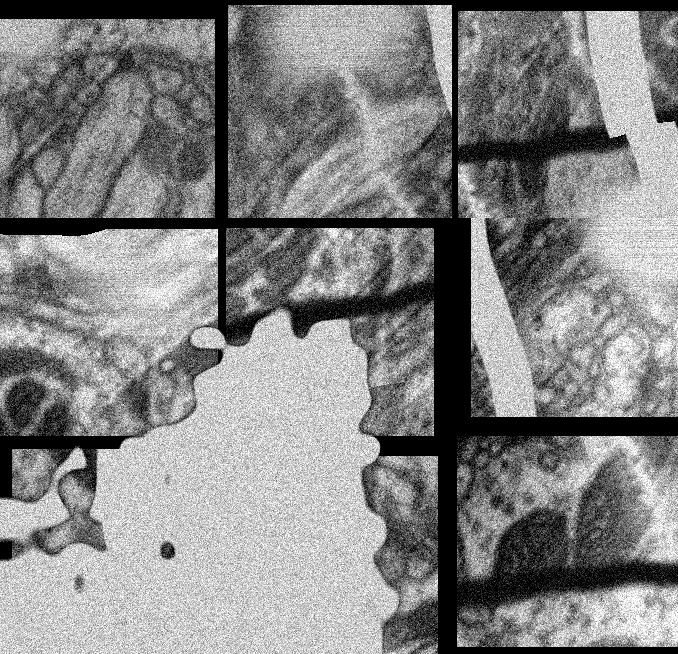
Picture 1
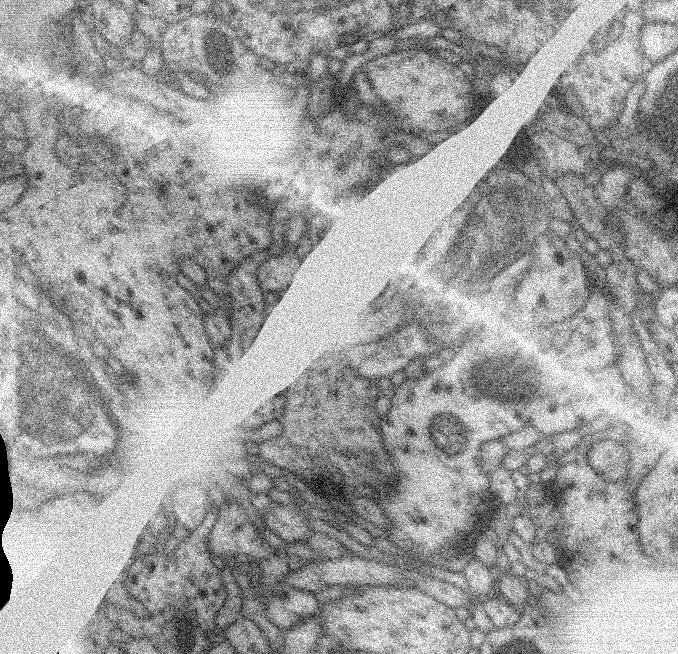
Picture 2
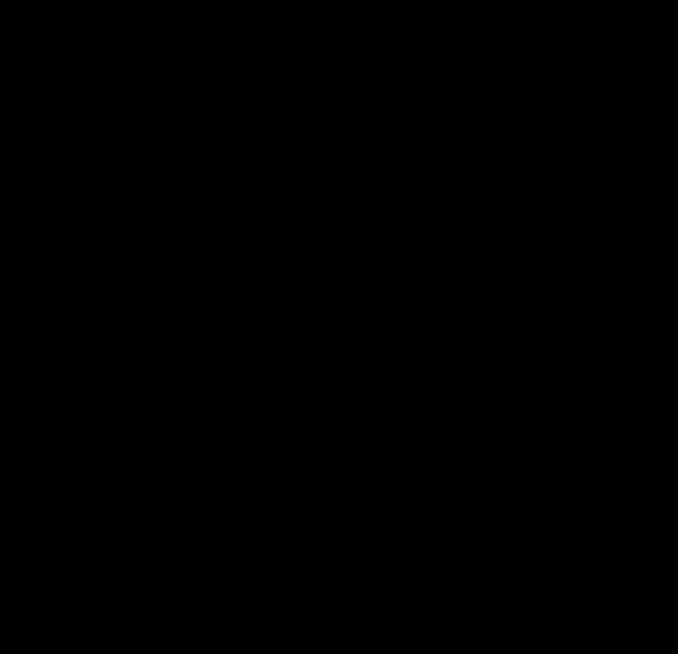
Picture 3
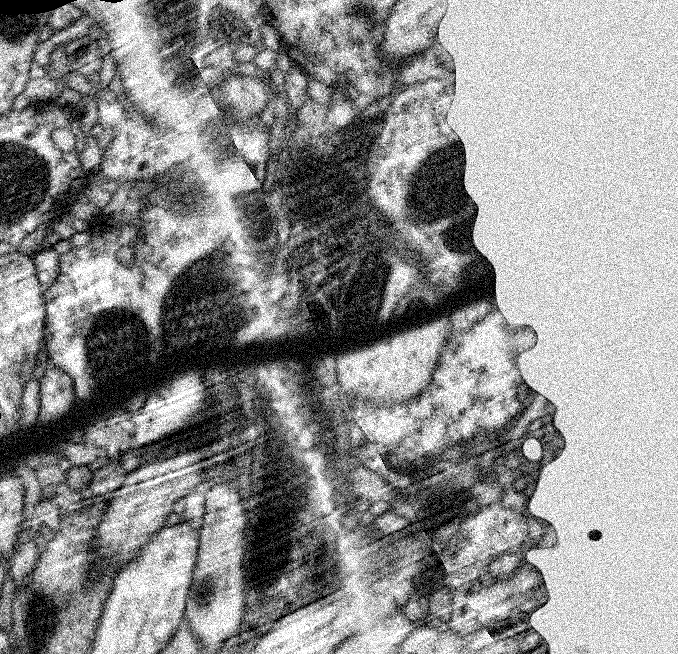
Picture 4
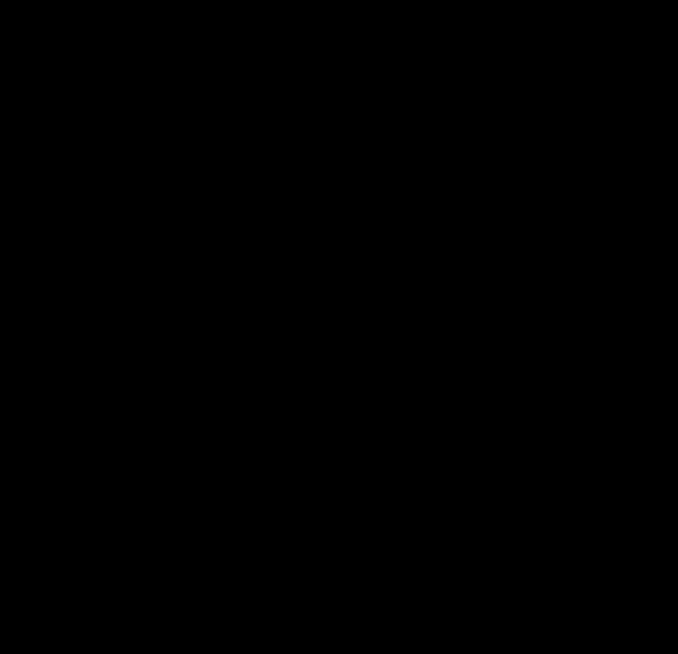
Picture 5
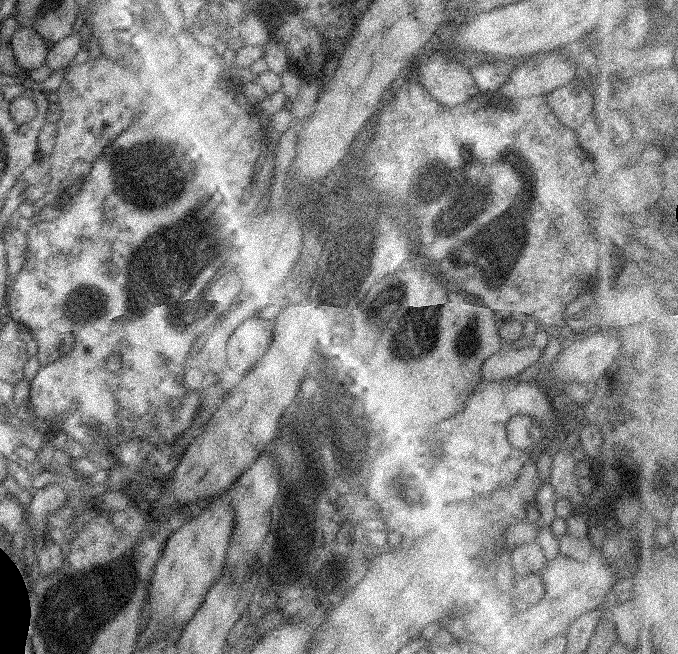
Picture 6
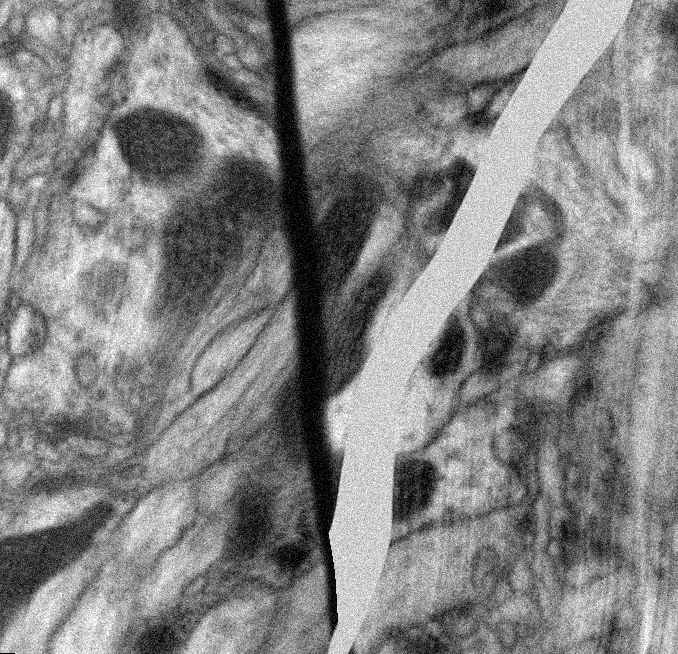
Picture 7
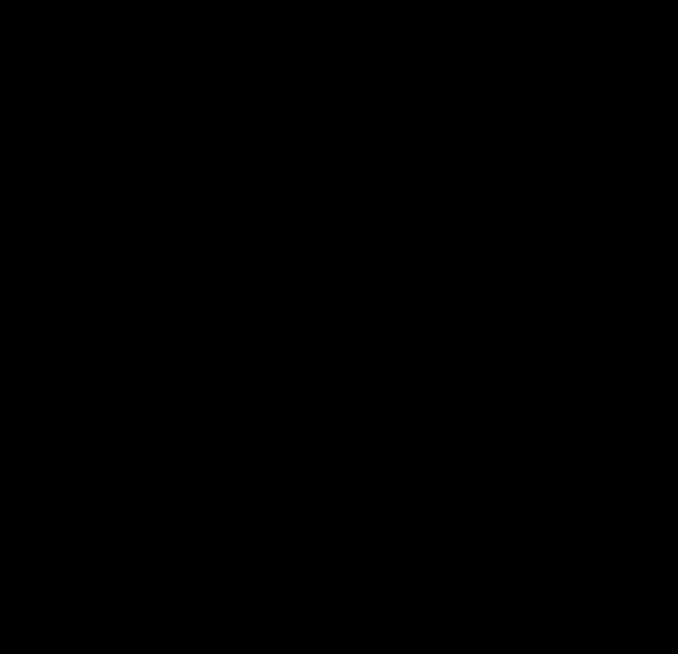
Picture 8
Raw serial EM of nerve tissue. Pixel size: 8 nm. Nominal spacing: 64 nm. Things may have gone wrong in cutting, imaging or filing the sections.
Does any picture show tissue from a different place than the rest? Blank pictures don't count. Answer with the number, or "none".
2

